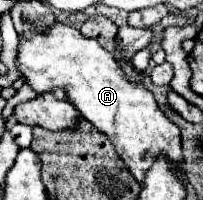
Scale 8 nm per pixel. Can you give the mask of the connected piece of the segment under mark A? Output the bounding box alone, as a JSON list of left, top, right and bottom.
[16,22,184,184]

